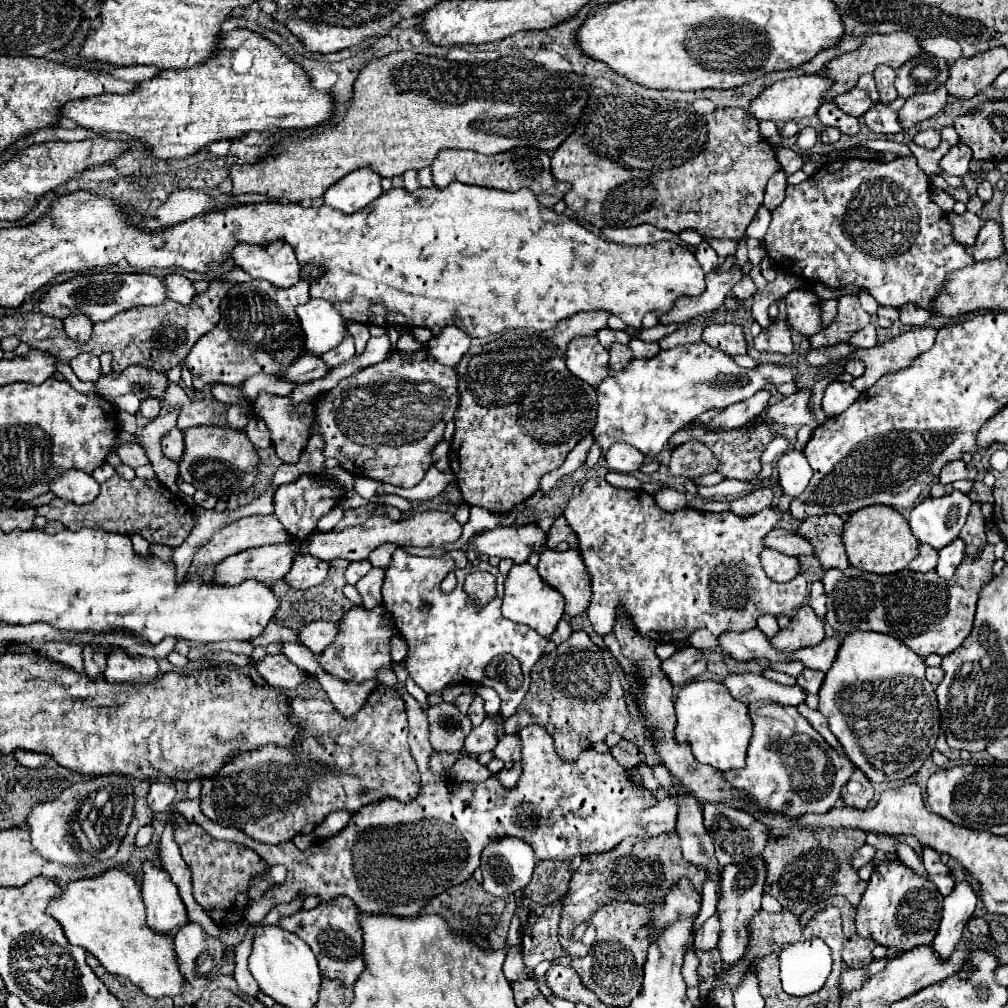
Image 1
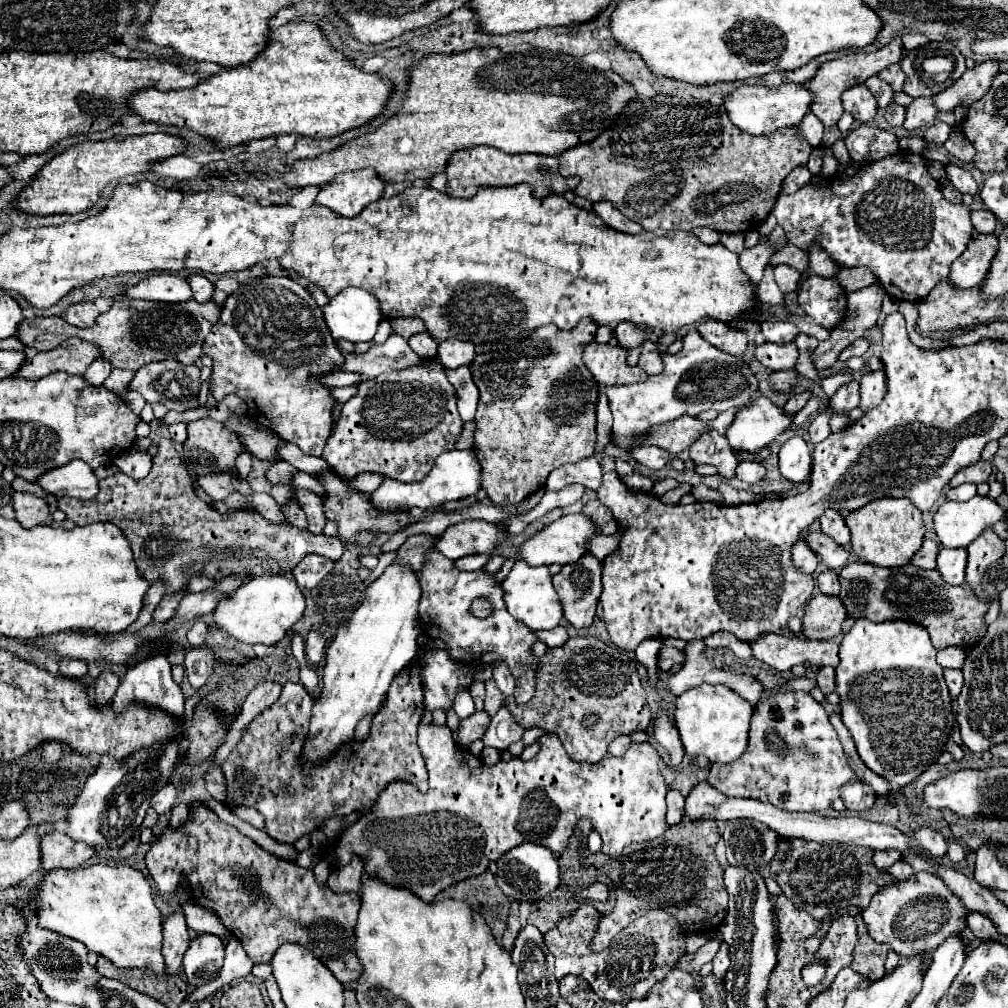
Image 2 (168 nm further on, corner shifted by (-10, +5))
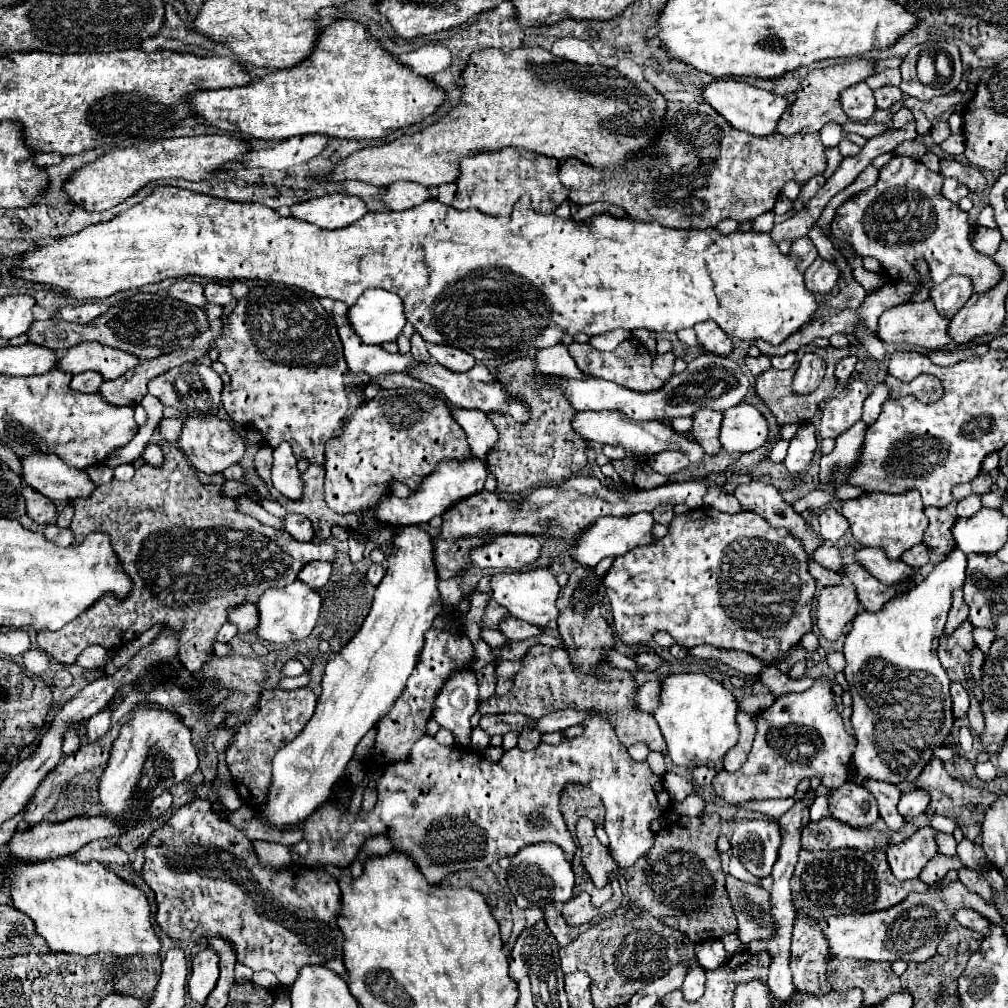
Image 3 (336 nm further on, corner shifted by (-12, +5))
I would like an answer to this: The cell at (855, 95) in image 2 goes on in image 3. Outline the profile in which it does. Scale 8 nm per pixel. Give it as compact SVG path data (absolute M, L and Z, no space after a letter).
M864 82L846 88L840 94L840 102L842 102L842 108L848 114L848 118L858 120L858 122L868 120L874 114L874 110L876 110L872 90Z

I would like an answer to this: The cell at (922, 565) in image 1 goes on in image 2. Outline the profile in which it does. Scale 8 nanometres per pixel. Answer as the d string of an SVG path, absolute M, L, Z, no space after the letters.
M924 540L922 548L914 554L912 564L920 566L920 568L936 568L936 558L938 558L938 544L934 540Z

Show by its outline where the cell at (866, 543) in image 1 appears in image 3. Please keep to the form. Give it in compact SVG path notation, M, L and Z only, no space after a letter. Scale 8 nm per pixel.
M908 490L902 494L868 492L860 498L844 500L842 514L850 522L850 530L862 546L884 548L888 558L894 558L894 560L898 560L902 552L906 552L910 546L920 544L924 530L928 526L928 518L924 514L924 504L918 490Z

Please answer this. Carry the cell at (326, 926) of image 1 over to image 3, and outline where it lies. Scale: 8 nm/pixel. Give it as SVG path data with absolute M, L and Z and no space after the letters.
M194 800L194 802L184 804L180 810L176 810L172 814L172 818L150 836L150 840L146 842L144 858L146 860L144 860L144 868L142 868L142 878L152 888L154 896L156 896L156 906L158 906L158 910L156 910L156 922L164 930L164 934L168 938L172 938L172 940L184 940L184 942L200 942L202 938L208 940L208 938L218 936L218 938L222 938L222 940L226 940L226 942L232 944L232 948L236 952L236 960L240 964L250 966L252 970L270 970L270 972L274 972L276 978L278 978L278 982L282 986L292 986L294 980L298 978L300 968L306 966L306 964L310 964L310 966L326 966L328 964L328 968L332 972L336 972L336 974L340 974L340 976L346 978L346 968L344 968L344 958L342 958L342 942L344 942L344 938L342 938L342 932L336 926L336 918L340 914L340 904L342 904L340 902L340 886L338 886L336 878L330 876L324 870L316 870L314 872L314 870L304 868L304 866L290 866L290 872L288 872L288 868L274 870L272 872L270 868L260 866L258 864L258 858L256 858L256 852L252 848L252 842L244 836L242 830L236 830L230 822L220 820L220 816L216 816L212 812L212 802Z

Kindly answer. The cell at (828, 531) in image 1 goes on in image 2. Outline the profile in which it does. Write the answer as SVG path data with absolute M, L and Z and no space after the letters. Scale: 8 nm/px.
M826 510L818 520L820 520L820 530L824 534L828 534L834 542L838 542L844 548L850 544L850 530L840 512Z

